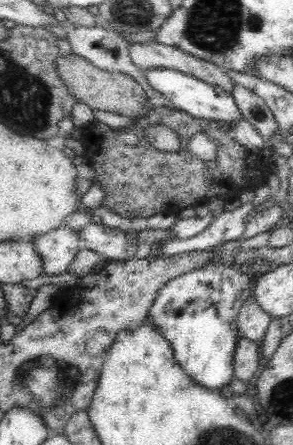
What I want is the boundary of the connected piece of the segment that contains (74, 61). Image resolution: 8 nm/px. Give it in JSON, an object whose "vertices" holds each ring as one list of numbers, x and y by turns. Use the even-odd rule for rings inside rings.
{"vertices":[[74,53,67,58,58,57,56,69,68,90,78,101,86,104,92,111,105,110,106,112,114,112,114,114,126,116,126,118,134,121,144,112,144,108,148,104,146,92,132,77,115,74,115,72,103,72]]}

